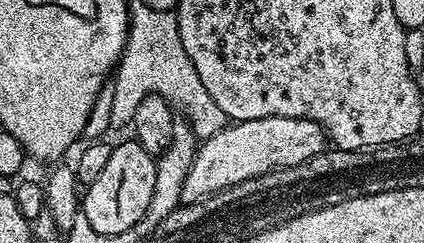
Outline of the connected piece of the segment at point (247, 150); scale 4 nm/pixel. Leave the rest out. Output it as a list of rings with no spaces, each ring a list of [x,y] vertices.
[[[261,117],[232,122],[198,144],[189,177],[185,177],[185,189],[181,189],[183,203],[200,203],[244,179],[269,174],[276,169],[299,167],[326,147],[326,131],[308,119]]]

